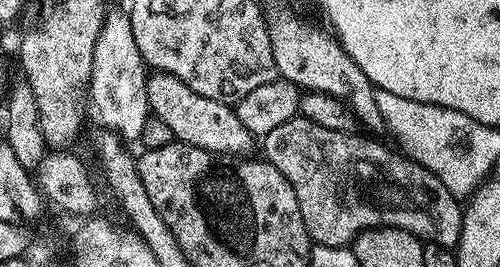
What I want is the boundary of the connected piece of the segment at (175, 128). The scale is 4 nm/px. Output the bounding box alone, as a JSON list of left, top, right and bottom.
[146,72,256,157]

